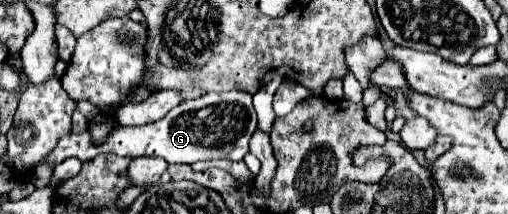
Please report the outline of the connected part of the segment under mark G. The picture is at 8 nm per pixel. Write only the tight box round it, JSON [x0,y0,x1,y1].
[39,92,257,166]

